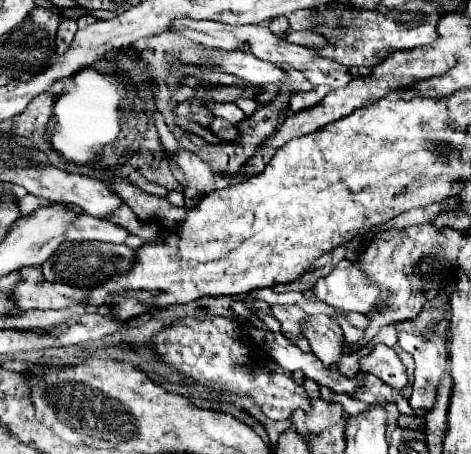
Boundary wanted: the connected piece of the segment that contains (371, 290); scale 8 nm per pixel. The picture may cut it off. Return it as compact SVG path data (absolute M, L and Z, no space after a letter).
M351 264L347 270L331 270L331 274L319 278L311 290L317 300L343 312L369 314L379 304L379 288L367 280L357 264Z

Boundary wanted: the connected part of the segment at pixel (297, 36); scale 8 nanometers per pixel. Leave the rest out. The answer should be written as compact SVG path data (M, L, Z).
M311 30L289 32L289 34L287 34L287 40L289 40L289 42L295 42L295 44L301 44L301 46L313 46L313 48L321 48L321 46L325 44L323 36L311 32Z

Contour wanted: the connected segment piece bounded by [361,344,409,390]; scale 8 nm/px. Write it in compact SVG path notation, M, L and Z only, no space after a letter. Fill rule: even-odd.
M379 344L371 352L371 356L361 360L361 370L375 374L377 378L381 378L385 384L393 386L395 390L403 390L409 384L401 358L397 356L397 352L393 348L383 346L383 344Z

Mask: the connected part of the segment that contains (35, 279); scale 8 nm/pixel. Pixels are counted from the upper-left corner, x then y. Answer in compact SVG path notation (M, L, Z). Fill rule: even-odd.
M39 268L21 270L21 282L11 294L17 308L65 308L71 304L85 304L81 298L85 290L71 288L67 284L53 284L47 282Z

